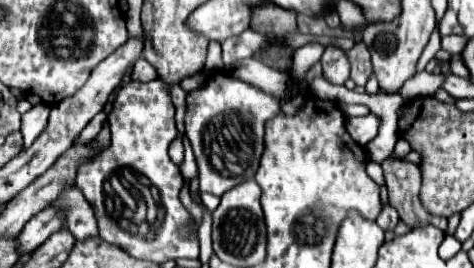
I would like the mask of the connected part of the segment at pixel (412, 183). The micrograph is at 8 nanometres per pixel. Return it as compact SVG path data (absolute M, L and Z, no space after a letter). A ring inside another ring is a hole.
M387 159L381 167L389 189L389 203L397 209L401 221L411 229L435 225L447 233L447 219L429 215L419 201L421 169L415 163L399 159Z

